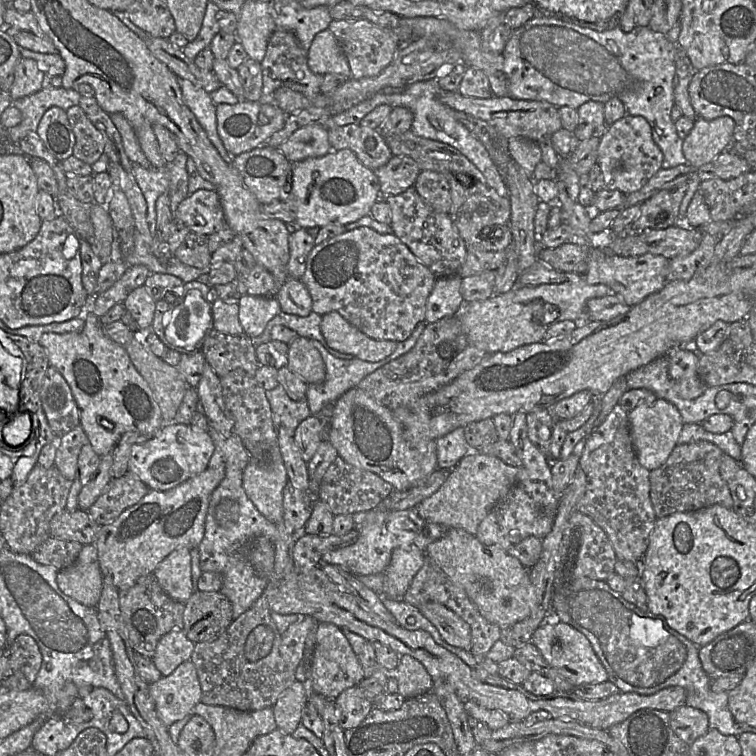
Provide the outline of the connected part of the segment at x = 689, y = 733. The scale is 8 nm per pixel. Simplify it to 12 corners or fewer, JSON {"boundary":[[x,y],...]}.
{"boundary":[[685,704],[670,726],[689,745],[710,729],[707,714]]}

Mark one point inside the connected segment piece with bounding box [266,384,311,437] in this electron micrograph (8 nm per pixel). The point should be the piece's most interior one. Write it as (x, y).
(287, 413)

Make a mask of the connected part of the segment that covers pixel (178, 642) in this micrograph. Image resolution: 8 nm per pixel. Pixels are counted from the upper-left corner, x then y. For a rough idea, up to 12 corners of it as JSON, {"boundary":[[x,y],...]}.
{"boundary":[[183,630],[163,635],[152,658],[162,676],[190,660],[195,643]]}

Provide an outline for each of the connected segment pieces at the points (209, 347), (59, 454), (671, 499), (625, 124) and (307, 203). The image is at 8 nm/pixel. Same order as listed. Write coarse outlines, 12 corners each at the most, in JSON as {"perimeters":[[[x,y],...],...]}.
{"perimeters":[[[213,328],[201,351],[219,377],[260,365],[252,338]],[[78,425],[57,439],[54,467],[76,477],[81,448],[89,442]],[[709,441],[677,444],[650,471],[656,517],[733,508]],[[626,114],[600,137],[605,188],[630,194],[662,168],[642,116]],[[350,149],[292,162],[302,228],[370,215],[379,180]]]}

